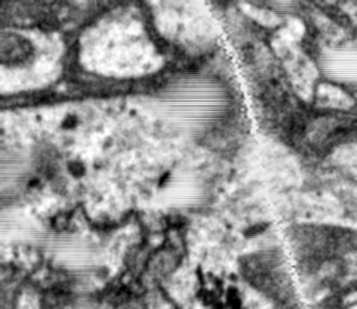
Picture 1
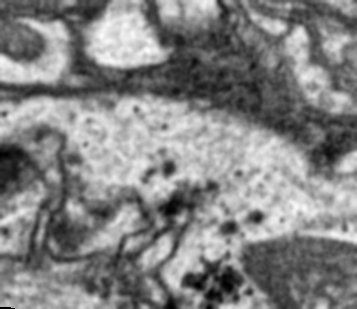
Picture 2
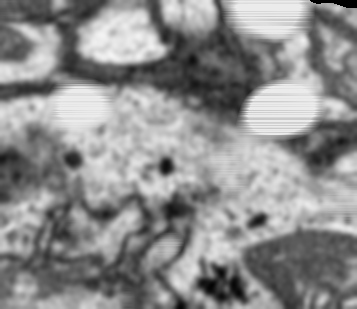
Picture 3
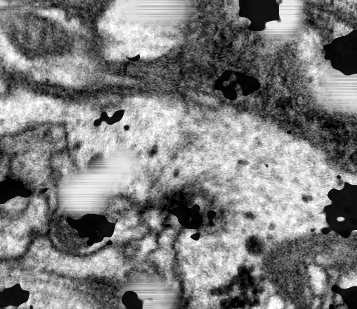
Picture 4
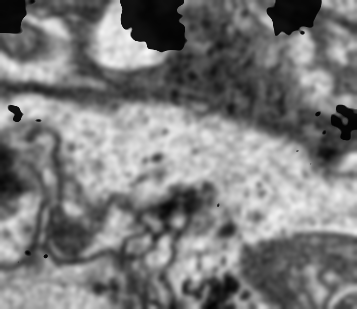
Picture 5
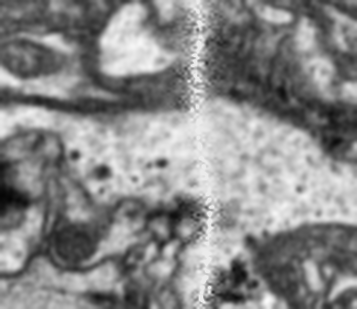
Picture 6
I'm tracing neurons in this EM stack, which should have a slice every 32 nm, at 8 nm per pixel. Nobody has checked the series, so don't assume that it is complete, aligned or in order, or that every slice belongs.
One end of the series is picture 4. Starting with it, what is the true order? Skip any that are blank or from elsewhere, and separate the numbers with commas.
4, 6, 5, 2, 3, 1

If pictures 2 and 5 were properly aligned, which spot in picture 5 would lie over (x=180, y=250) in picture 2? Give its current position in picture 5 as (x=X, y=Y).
(x=179, y=256)

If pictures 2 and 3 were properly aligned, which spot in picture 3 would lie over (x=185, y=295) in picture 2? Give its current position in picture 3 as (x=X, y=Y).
(x=195, y=298)

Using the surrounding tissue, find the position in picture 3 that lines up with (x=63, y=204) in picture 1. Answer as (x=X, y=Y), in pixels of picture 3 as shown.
(x=62, y=199)

